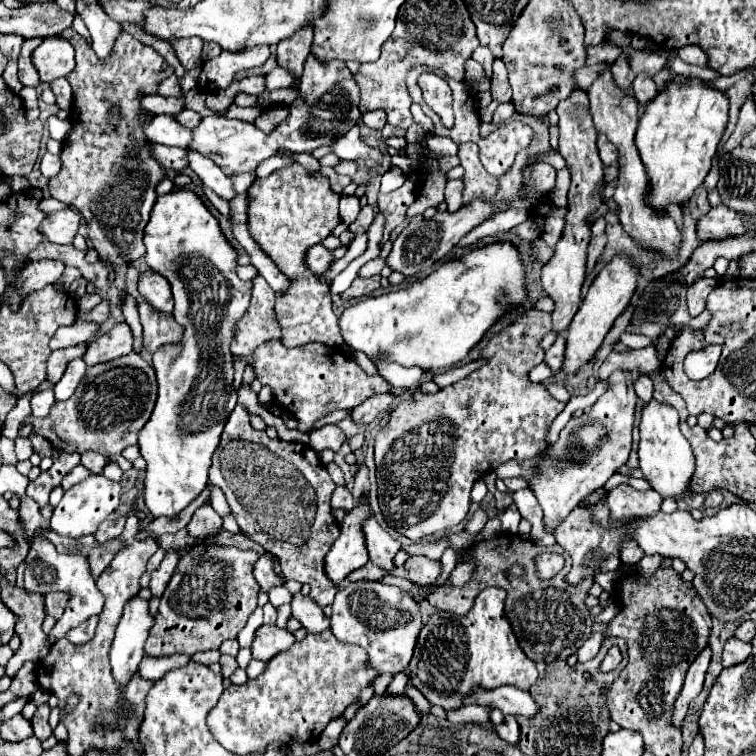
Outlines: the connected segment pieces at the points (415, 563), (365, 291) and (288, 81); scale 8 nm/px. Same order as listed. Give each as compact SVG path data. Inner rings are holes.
M409 557L405 561L405 565L401 567L395 567L393 577L405 577L413 583L421 583L421 585L427 585L427 583L433 583L441 573L441 563L439 561L431 561L427 557Z
M373 275L371 279L355 279L353 285L343 293L343 299L365 297L365 295L369 295L369 291L379 289L379 283L381 283L381 277L379 275Z
M277 65L273 71L269 71L269 75L265 75L265 83L267 83L267 91L281 89L281 87L295 87L297 77L289 69Z

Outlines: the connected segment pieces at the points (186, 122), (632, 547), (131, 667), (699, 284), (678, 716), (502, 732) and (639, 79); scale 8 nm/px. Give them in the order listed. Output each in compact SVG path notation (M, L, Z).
M181 111L179 117L177 117L177 121L179 121L183 127L187 127L187 129L195 129L195 125L201 121L201 117L199 117L195 111Z
M625 541L620 544L620 558L623 564L638 564L644 556L635 541Z
M135 595L123 609L111 647L111 669L113 677L119 683L127 683L131 679L131 673L139 669L143 645L153 625L155 621L149 613L149 601Z
M697 279L689 291L687 291L687 307L689 307L689 315L691 317L697 317L703 309L705 309L705 301L707 301L707 295L717 287L717 281L715 279Z
M705 647L697 659L691 663L689 671L687 671L687 677L685 677L685 685L683 685L683 691L675 703L675 725L681 725L687 709L689 709L689 703L697 697L697 693L703 689L703 679L705 679L705 671L709 667L709 661L711 661L711 647Z
M505 715L503 723L495 725L495 731L497 731L497 735L499 735L503 741L507 741L509 745L517 745L517 741L519 741L519 725L517 725L515 717Z
M639 73L639 75L635 77L635 81L633 81L633 91L635 91L633 95L635 95L635 99L637 99L639 105L647 105L647 103L659 93L653 77L649 77L649 75L645 75L645 73Z

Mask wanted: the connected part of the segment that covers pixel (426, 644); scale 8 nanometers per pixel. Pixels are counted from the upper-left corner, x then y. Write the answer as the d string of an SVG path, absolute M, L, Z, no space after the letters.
M487 587L479 593L467 617L451 617L449 613L439 611L427 619L407 671L411 685L419 689L431 705L453 711L463 707L463 699L475 687L497 689L501 685L513 685L529 691L537 681L535 663L529 657L523 657L503 613L503 601L503 589Z

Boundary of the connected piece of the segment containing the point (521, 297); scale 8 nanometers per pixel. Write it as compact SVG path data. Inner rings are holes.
M491 243L473 249L457 261L443 263L429 277L413 281L405 289L361 299L345 307L339 317L341 335L351 349L363 351L371 359L391 359L405 367L419 365L421 369L445 369L463 361L481 341L483 333L509 309L509 305L513 305L513 301L522 301L523 305L528 300L524 282L525 265L519 259L519 251L511 243Z

